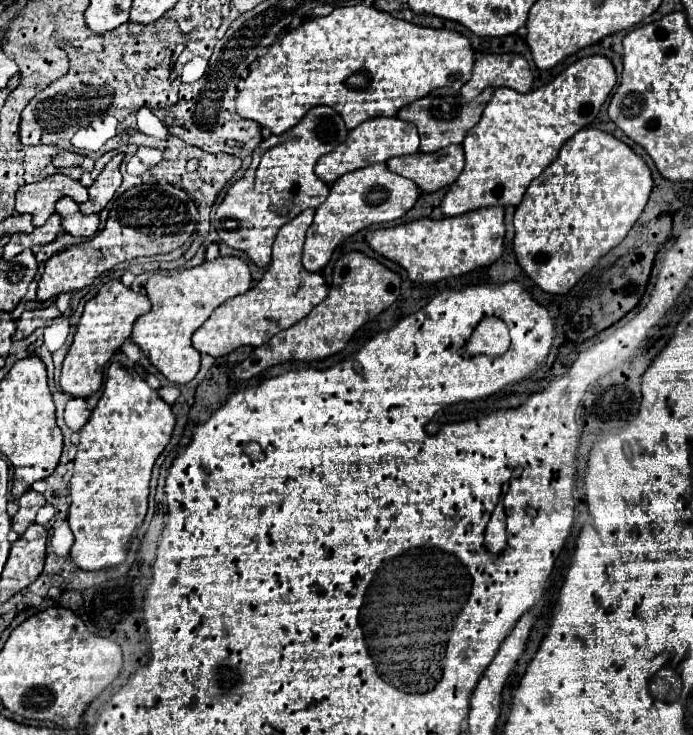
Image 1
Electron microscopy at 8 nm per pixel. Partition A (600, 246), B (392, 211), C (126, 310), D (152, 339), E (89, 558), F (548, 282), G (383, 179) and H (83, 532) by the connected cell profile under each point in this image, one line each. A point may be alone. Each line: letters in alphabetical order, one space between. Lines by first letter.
A F
B G
C
D
E H

